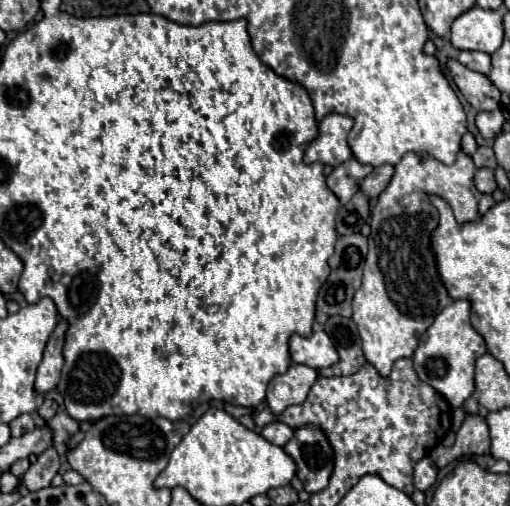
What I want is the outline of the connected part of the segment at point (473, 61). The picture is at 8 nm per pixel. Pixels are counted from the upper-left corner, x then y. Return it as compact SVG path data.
M459 51L457 61L463 63L465 67L469 67L471 71L477 71L483 75L489 73L489 65L491 65L491 57L487 53L479 53L479 51Z

